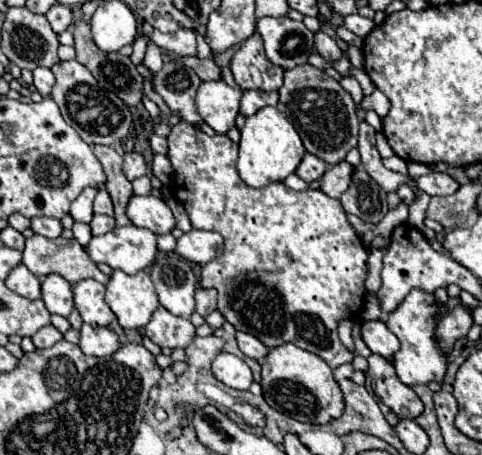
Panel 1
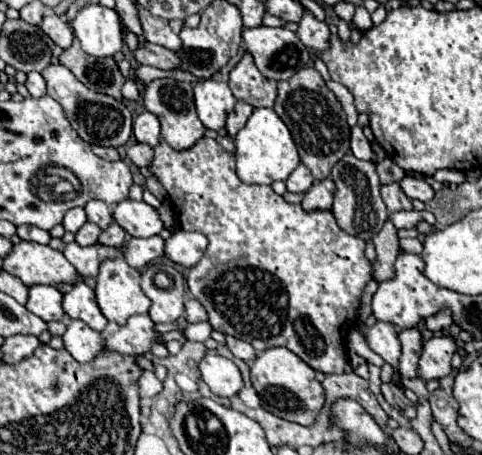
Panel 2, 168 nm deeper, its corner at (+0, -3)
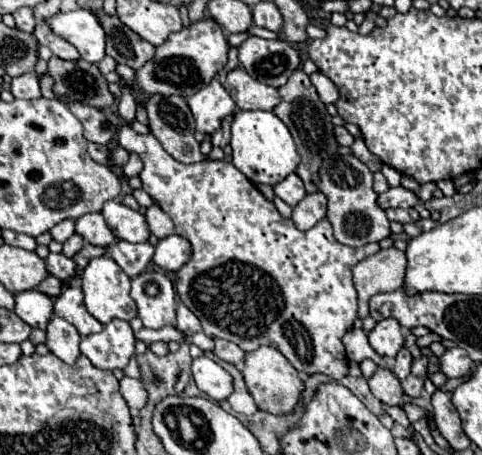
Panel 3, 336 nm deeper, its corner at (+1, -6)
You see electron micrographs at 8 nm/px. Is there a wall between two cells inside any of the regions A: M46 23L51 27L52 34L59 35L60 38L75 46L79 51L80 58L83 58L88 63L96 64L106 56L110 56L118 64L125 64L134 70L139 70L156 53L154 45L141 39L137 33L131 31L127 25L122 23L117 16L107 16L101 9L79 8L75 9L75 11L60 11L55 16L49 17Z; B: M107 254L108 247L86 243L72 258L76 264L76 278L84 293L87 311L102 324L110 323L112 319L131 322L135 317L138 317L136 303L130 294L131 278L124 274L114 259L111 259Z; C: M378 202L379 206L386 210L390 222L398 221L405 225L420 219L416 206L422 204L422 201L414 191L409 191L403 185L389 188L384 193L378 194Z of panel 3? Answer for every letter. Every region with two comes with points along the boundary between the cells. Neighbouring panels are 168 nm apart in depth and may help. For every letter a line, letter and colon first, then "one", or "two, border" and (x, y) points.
A: two, border (94, 10), (93, 12), (104, 30), (106, 55)
B: two, border (106, 255), (93, 258), (84, 267), (78, 279)
C: two, border (415, 208), (389, 207), (386, 210)

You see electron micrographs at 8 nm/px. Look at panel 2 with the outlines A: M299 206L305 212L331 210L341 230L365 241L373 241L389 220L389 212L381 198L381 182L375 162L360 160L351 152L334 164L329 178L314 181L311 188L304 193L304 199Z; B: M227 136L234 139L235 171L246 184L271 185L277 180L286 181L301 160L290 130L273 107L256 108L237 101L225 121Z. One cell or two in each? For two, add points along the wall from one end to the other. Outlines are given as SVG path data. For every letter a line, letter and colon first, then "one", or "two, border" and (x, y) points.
A: two, border (330, 177), (334, 185), (331, 209)
B: two, border (254, 109), (244, 124), (233, 138)

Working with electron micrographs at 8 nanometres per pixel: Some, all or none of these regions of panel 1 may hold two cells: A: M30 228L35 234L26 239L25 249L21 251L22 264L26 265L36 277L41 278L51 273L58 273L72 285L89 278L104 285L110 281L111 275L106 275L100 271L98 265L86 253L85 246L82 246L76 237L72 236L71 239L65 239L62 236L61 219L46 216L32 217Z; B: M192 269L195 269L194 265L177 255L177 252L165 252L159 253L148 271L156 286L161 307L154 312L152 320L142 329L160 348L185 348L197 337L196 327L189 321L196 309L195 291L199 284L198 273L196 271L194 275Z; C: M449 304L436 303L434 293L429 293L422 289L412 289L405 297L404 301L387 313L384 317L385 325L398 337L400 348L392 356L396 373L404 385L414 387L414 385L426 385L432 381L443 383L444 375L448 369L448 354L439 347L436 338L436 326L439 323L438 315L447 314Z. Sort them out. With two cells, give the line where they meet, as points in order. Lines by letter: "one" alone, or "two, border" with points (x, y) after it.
A: two, border (35, 234), (50, 238), (61, 236)
B: two, border (161, 306), (175, 314), (188, 320)
C: one

